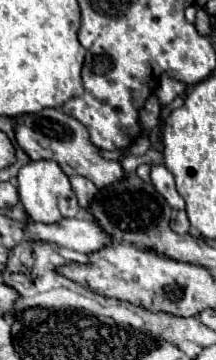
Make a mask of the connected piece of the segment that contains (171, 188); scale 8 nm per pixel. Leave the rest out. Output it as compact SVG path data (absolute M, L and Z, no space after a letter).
M156 164L156 166L150 166L150 178L152 178L152 184L156 186L158 194L174 208L184 208L184 200L180 198L180 194L176 192L176 186L174 186L174 176L166 170L164 164Z

